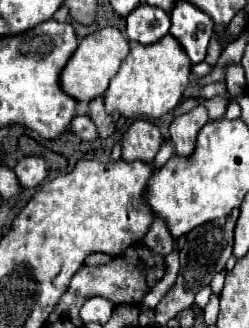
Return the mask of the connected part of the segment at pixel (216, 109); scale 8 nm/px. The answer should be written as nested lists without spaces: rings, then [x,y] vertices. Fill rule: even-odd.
[[[212,97],[212,99],[208,99],[208,101],[204,101],[204,107],[208,109],[208,115],[210,115],[210,119],[220,119],[220,117],[224,117],[224,113],[226,113],[226,107],[228,107],[228,101],[224,99],[224,97]]]

